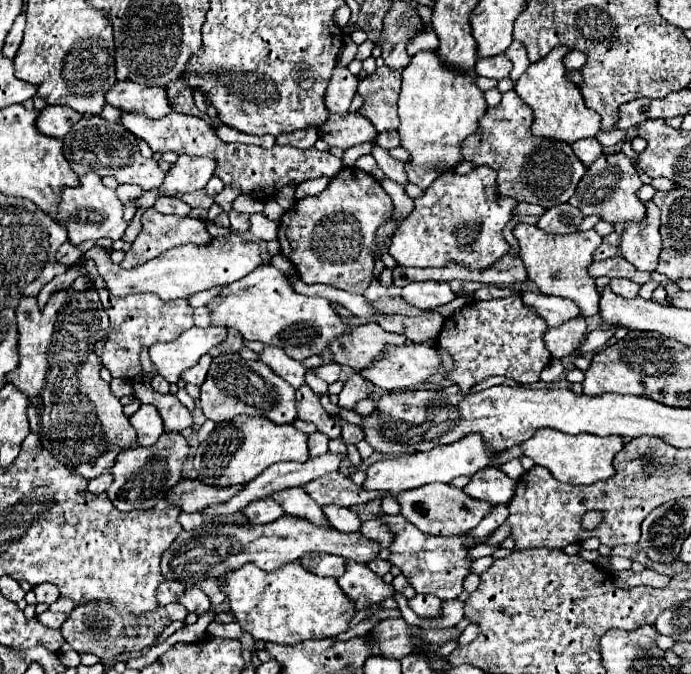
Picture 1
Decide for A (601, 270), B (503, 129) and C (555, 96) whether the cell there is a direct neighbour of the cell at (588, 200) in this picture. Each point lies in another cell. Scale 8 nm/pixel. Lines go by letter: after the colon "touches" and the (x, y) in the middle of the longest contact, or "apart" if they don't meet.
A: apart
B: touches (577, 184)
C: apart

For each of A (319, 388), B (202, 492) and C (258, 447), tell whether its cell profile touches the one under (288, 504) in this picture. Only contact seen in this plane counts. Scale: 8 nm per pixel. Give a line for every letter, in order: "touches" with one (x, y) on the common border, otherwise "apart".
A: apart
B: apart
C: apart

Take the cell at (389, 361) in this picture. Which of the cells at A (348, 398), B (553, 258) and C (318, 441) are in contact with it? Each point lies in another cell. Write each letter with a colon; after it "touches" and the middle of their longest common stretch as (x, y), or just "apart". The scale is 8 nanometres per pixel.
A: touches (367, 379)
B: apart
C: apart

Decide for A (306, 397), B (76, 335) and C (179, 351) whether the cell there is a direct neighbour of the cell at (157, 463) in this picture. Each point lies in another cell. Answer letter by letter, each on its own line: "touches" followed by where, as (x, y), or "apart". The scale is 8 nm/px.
A: apart
B: touches (118, 454)
C: apart

